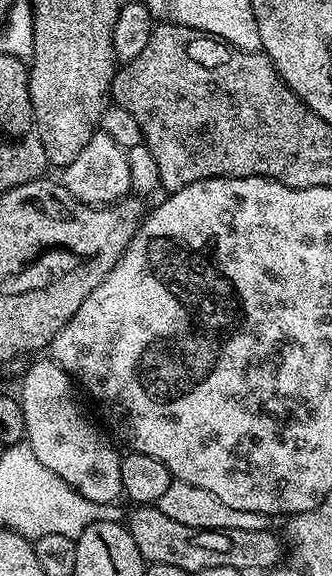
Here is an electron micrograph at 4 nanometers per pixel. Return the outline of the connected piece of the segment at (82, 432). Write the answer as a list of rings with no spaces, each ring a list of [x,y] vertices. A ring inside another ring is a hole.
[[[44,358],[28,367],[21,377],[21,383],[23,383],[21,403],[27,427],[25,440],[31,445],[33,454],[37,454],[41,466],[49,466],[49,470],[53,470],[55,476],[60,476],[71,488],[93,502],[109,504],[118,501],[123,491],[121,466],[119,465],[120,453],[115,453],[114,446],[99,433],[98,426],[83,413],[83,408],[79,405],[78,398],[75,397],[76,385],[67,375],[67,371],[54,360]]]

